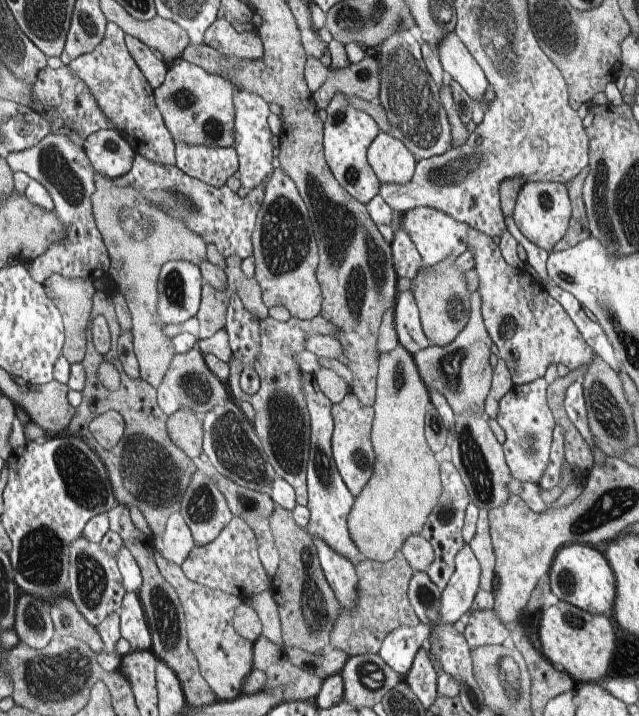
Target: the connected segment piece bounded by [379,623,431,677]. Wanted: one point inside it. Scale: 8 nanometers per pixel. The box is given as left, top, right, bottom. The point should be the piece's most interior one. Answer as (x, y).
(398, 651)

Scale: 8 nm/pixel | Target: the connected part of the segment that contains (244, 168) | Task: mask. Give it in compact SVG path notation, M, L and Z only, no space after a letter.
M232 83L235 86L235 93L233 94L233 101L236 103L236 142L233 144L237 150L238 158L240 159L240 174L241 183L246 190L252 190L259 187L261 183L265 185L272 178L272 160L274 160L274 145L272 134L270 134L270 127L268 126L267 118L269 117L269 102L267 98L250 93L244 90L236 83Z

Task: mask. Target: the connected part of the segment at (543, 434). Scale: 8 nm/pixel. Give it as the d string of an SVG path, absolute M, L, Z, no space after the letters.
M543 378L513 387L500 399L495 419L505 432L503 451L514 479L536 483L544 477L549 465L555 418L547 403L547 382Z

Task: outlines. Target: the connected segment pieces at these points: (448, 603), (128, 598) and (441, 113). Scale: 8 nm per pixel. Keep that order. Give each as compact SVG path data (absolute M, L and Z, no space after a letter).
M470 545L459 550L455 558L455 571L441 596L441 619L454 624L472 608L481 579L481 564Z
M126 592L118 615L121 618L121 636L130 642L132 650L150 651L151 634L137 592Z
M410 31L394 33L378 46L378 60L381 64L380 86L378 100L386 109L390 121L390 132L388 134L396 137L400 142L409 147L409 151L416 159L427 159L445 153L453 144L453 129L448 117L448 112L441 103L439 86L429 73L425 60L420 56L420 45L418 40L412 36Z

